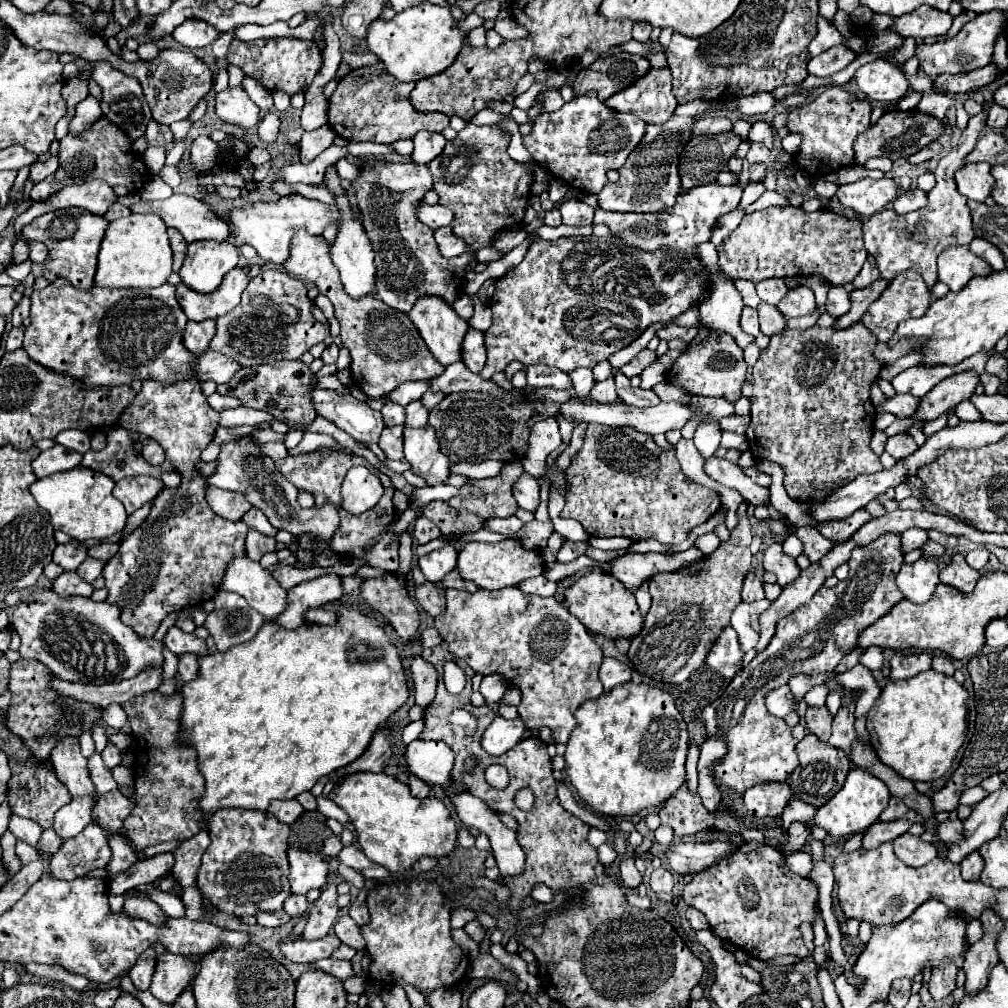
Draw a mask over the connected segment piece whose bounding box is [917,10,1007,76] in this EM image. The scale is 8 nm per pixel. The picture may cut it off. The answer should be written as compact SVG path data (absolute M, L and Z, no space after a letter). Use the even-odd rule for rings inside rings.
M993 10L987 12L985 16L975 16L973 20L969 20L955 38L949 40L941 40L935 42L933 46L917 46L917 58L921 62L921 70L927 76L939 76L939 74L961 74L961 72L971 72L977 68L983 68L987 64L991 64L993 60L993 46L997 42L997 38L1001 36L1001 32L1007 30L1007 18L1001 10Z

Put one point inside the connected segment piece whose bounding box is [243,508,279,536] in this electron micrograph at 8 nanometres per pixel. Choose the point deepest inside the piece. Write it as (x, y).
(254, 518)

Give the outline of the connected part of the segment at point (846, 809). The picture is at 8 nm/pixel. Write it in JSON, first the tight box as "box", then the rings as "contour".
{"box":[815,768,891,838],"contour":[[[855,768],[849,772],[843,788],[827,804],[817,808],[815,826],[827,830],[827,834],[833,838],[843,838],[843,836],[851,836],[855,832],[867,830],[871,824],[879,820],[879,814],[887,808],[889,798],[891,794],[885,788],[885,784],[881,784],[875,776],[869,776],[867,772]]]}

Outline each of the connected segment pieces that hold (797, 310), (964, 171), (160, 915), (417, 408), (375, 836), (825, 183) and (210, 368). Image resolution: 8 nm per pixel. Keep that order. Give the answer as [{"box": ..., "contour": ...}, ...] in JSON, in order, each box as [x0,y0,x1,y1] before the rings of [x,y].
[{"box":[777,286,817,318],"contour":[[[797,286],[791,288],[779,302],[777,306],[785,318],[795,318],[795,316],[805,316],[817,308],[813,292],[807,286]]]},{"box":[955,162,995,202],"contour":[[[985,162],[965,164],[961,170],[957,170],[955,180],[959,192],[975,202],[983,202],[991,194],[995,184],[995,178],[991,176],[991,166]]]},{"box":[123,896,165,924],"contour":[[[137,896],[127,898],[127,902],[123,904],[123,912],[129,916],[135,916],[135,918],[145,918],[153,924],[163,924],[163,920],[165,920],[165,912],[153,900],[137,898]]]},{"box":[405,400,429,426],"contour":[[[413,400],[407,404],[407,420],[405,420],[405,426],[425,426],[427,424],[427,416],[429,416],[429,410],[421,404],[421,400]]]},{"box":[329,772,455,872],"contour":[[[373,772],[345,774],[329,798],[349,814],[363,854],[389,872],[409,870],[421,856],[449,856],[455,846],[455,820],[447,806],[435,798],[413,798],[409,786],[395,776]]]},{"box":[815,180,837,198],"contour":[[[819,180],[819,182],[815,182],[815,194],[819,196],[819,198],[831,198],[835,192],[837,192],[837,184],[835,182],[829,182],[829,180]]]},{"box":[197,350,241,384],"contour":[[[207,350],[197,358],[197,378],[199,380],[213,380],[217,384],[225,384],[239,370],[241,370],[241,366],[235,360],[227,358],[225,354],[219,354],[219,352]]]}]

